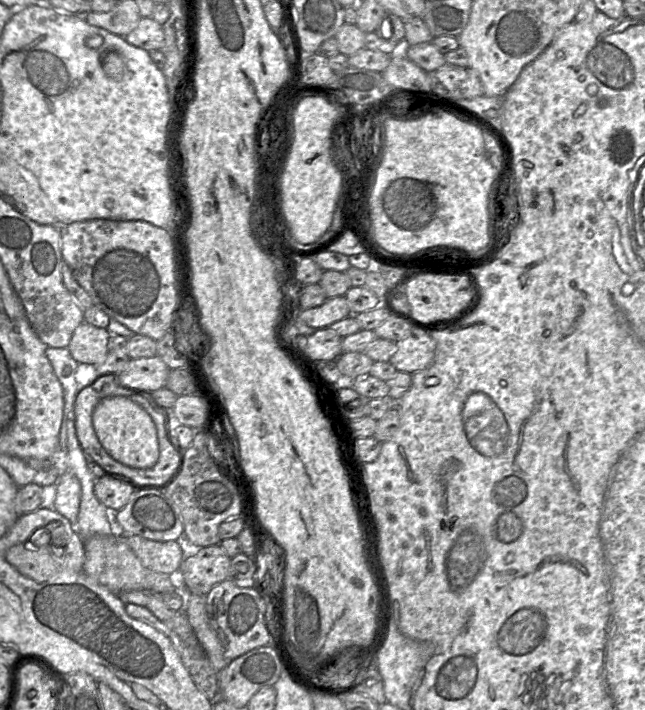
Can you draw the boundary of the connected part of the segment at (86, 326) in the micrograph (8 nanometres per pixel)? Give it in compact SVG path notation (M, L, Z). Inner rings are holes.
M83 321L74 330L67 347L78 363L98 364L106 356L110 337L107 328Z

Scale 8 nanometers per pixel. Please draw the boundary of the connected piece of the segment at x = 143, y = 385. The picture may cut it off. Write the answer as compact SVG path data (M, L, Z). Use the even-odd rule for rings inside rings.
M158 356L142 357L129 360L126 367L116 374L118 382L151 393L165 387L170 368Z

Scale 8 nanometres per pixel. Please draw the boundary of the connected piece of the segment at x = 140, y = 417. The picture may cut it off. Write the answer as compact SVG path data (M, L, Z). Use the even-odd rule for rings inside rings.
M128 396L102 399L92 413L96 435L104 449L120 463L133 468L150 468L159 458L157 428L150 415Z

